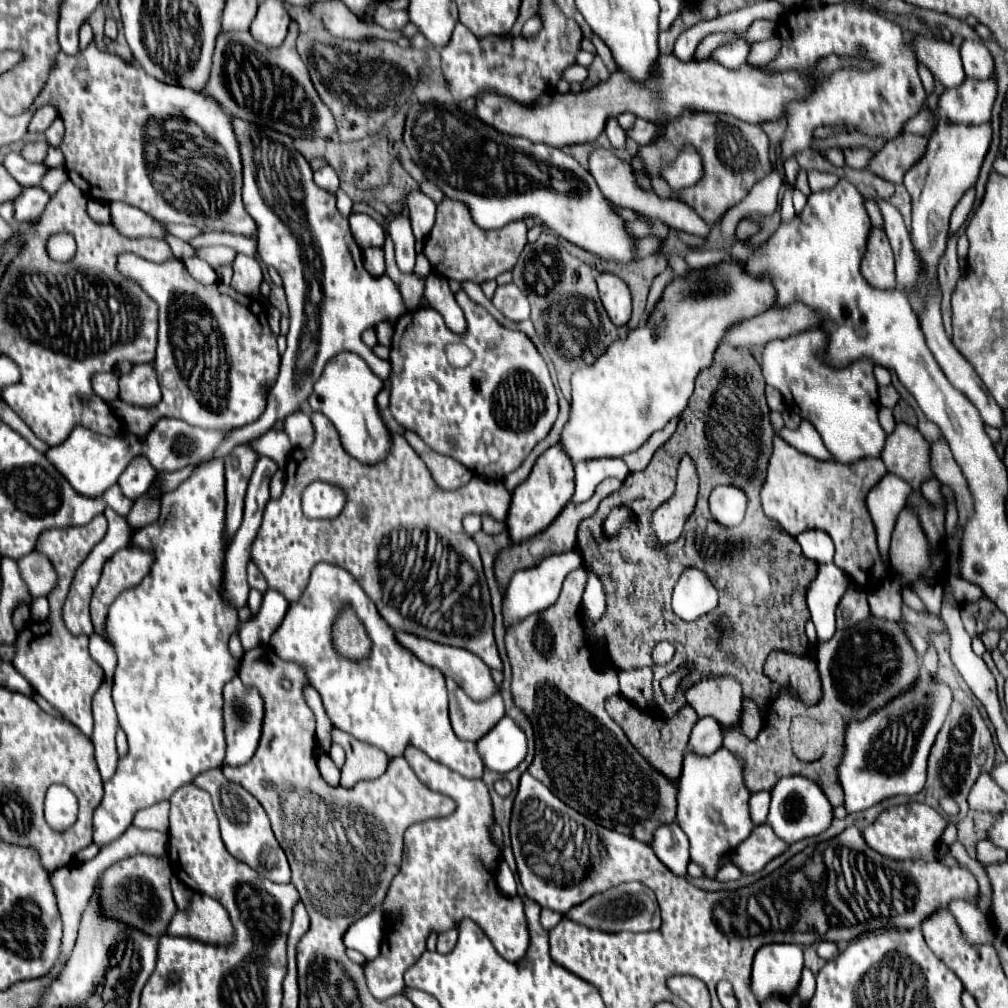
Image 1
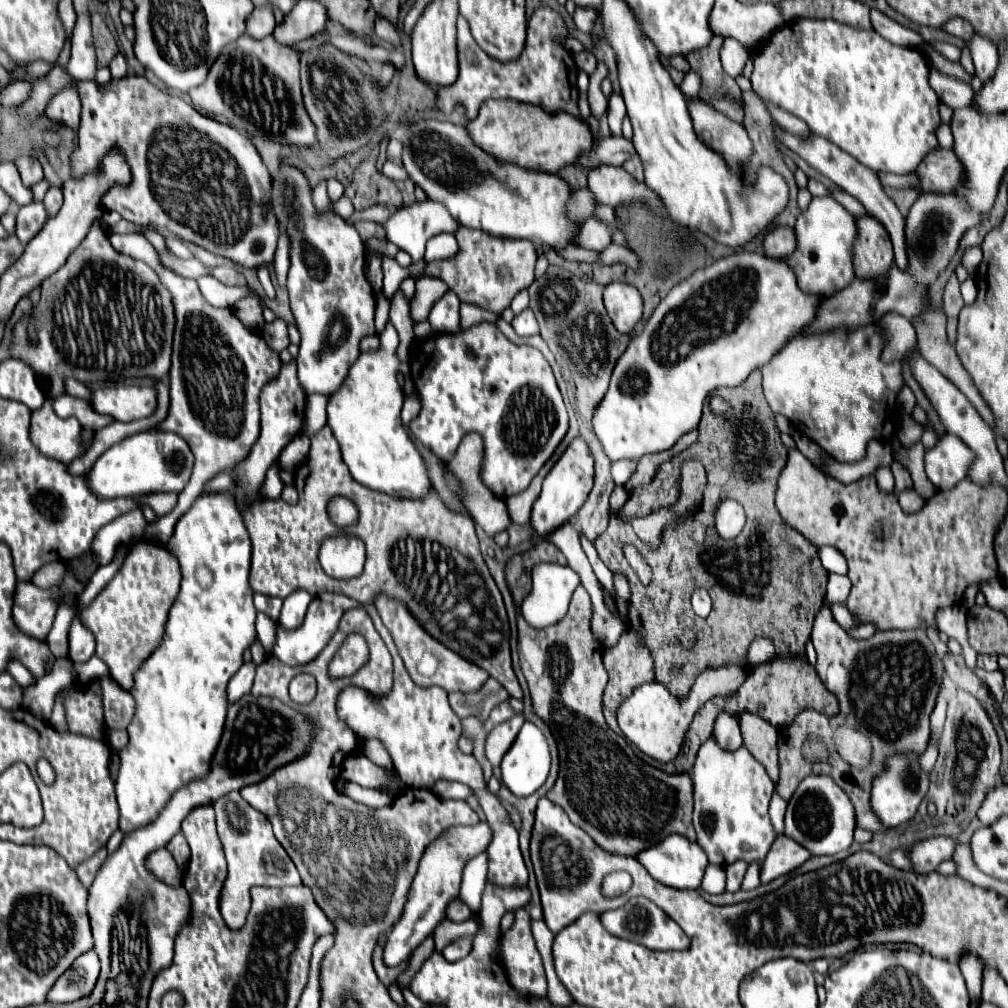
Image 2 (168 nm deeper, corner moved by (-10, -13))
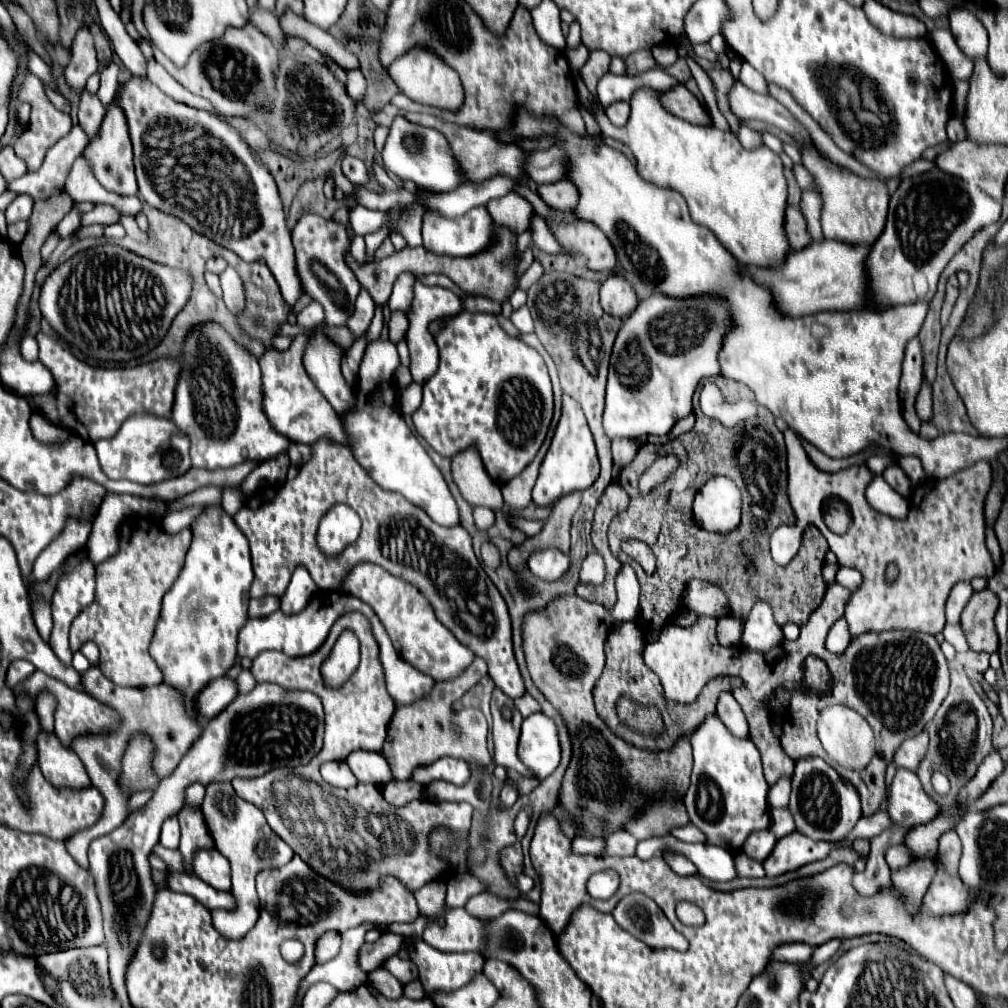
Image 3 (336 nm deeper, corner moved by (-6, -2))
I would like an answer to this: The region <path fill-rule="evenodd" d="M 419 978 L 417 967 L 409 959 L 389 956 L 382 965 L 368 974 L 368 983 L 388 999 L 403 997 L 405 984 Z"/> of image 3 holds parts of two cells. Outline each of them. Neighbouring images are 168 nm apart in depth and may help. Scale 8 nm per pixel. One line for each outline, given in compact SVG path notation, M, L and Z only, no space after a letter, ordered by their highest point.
M397 955L387 957L386 960L382 961L381 967L386 968L403 985L419 978L414 962L411 962L409 959L400 958Z
M381 966L368 974L368 983L388 999L398 1000L398 998L404 995L404 985L392 976L386 968L382 968Z

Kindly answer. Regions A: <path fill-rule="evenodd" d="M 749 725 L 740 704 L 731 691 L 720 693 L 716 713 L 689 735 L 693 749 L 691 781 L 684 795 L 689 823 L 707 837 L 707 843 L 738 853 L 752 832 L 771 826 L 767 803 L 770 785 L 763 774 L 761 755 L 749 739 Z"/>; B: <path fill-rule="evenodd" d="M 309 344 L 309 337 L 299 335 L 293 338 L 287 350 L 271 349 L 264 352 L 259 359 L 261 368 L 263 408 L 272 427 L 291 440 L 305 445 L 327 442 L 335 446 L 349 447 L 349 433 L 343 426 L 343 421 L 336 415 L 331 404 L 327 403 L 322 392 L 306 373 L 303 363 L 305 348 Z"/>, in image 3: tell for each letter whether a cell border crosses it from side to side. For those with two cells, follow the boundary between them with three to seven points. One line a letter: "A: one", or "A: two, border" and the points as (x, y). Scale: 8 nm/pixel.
A: two, border (716, 713), (733, 735), (748, 738)
B: one

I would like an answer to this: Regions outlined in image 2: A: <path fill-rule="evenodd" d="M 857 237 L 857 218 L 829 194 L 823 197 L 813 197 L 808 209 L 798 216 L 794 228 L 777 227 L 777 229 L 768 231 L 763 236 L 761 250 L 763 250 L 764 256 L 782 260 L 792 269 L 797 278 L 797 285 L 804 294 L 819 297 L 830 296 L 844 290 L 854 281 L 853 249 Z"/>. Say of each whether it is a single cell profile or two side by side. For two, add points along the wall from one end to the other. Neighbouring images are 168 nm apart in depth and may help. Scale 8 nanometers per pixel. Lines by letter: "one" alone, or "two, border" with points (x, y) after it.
A: two, border (793, 228), (795, 246), (792, 251), (781, 259)

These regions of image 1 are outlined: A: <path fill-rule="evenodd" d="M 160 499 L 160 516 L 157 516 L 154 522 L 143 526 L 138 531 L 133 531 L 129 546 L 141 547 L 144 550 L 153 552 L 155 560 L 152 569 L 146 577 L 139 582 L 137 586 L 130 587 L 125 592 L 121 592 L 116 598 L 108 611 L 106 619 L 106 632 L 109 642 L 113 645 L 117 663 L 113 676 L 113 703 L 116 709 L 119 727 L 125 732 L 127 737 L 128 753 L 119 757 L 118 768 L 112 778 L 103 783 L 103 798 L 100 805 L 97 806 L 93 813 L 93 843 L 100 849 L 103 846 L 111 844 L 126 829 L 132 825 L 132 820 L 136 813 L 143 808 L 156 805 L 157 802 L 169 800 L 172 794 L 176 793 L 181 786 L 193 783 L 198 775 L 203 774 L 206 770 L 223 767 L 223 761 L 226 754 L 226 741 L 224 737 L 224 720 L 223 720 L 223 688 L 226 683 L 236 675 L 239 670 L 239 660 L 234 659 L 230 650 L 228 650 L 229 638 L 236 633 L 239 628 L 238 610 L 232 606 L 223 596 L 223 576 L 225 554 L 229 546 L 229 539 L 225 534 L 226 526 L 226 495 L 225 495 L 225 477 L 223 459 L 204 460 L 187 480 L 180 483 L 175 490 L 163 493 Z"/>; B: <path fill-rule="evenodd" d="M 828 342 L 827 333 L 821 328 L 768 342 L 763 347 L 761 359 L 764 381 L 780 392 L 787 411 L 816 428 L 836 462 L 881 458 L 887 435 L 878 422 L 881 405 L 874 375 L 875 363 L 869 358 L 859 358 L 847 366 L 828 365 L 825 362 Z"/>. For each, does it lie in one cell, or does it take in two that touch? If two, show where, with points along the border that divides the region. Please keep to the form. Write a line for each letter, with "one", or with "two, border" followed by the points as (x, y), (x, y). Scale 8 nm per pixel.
A: one
B: one

